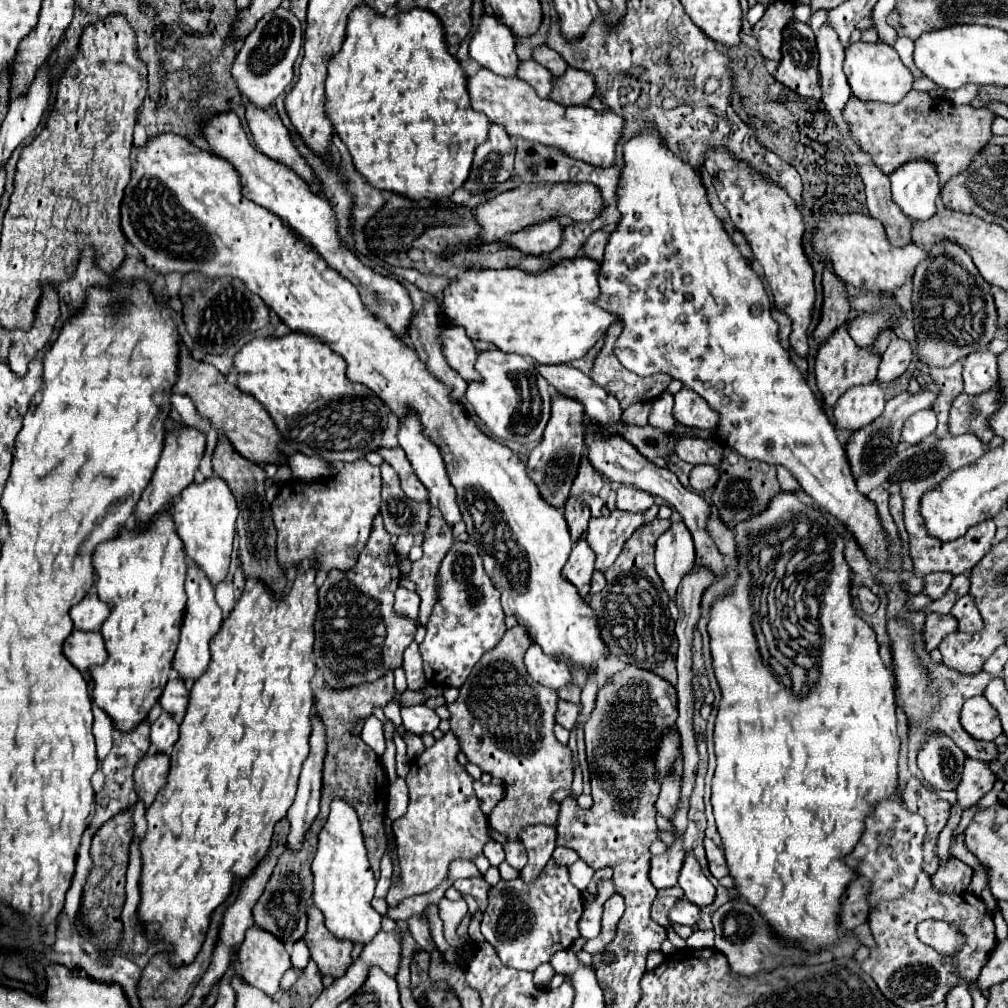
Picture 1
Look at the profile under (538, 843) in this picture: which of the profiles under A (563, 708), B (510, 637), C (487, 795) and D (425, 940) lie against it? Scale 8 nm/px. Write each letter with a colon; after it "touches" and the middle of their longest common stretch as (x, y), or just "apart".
A: apart
B: touches (534, 824)
C: apart
D: apart

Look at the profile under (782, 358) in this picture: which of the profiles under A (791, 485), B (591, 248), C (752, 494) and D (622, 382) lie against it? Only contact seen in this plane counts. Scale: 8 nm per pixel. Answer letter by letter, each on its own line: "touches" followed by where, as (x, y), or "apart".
A: touches (792, 475)
B: touches (604, 247)
C: touches (750, 459)
D: touches (627, 368)

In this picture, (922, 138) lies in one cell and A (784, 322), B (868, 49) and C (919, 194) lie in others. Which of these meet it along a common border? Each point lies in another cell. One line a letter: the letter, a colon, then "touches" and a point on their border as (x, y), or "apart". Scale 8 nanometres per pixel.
A: apart
B: touches (882, 102)
C: touches (920, 159)

